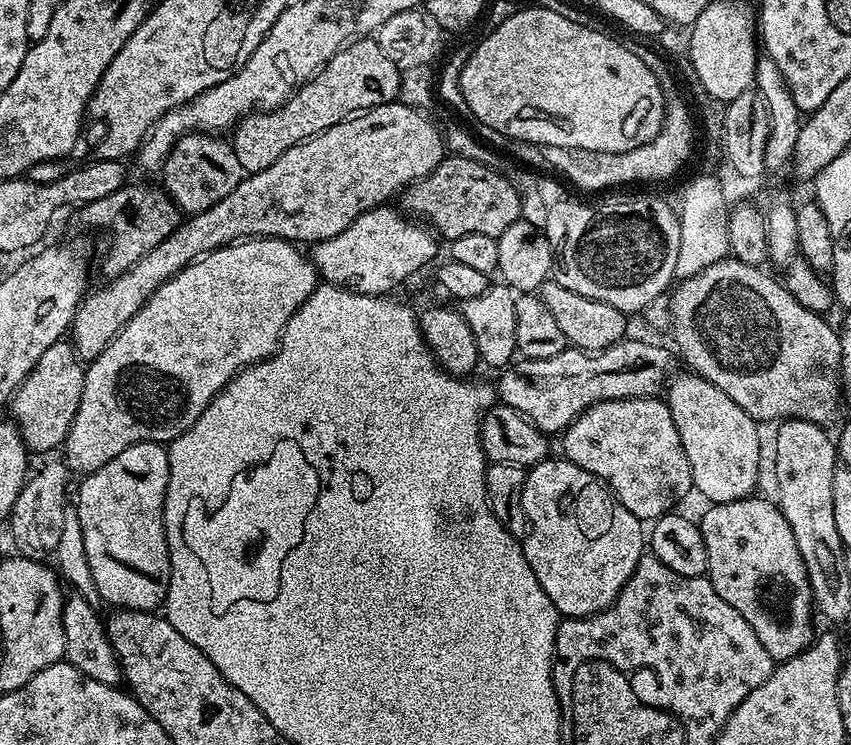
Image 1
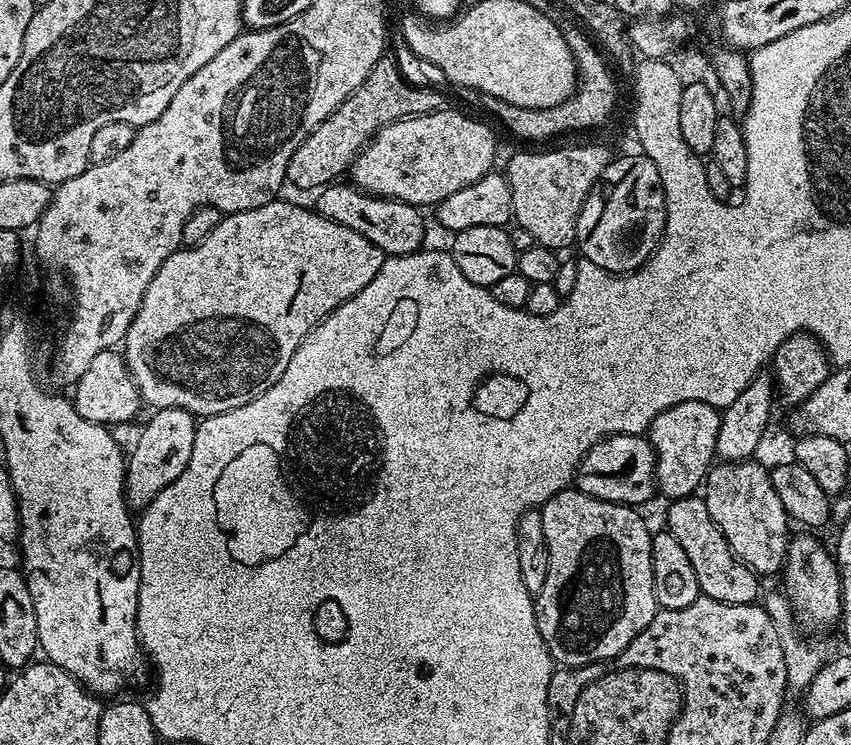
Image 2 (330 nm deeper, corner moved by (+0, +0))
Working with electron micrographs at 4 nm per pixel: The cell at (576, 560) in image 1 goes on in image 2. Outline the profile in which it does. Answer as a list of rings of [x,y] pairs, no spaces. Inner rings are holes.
[[[572,486],[551,496],[539,509],[542,518],[542,530],[544,531],[544,547],[548,549],[548,569],[546,570],[546,582],[542,585],[540,593],[534,598],[536,621],[538,622],[538,630],[542,634],[542,642],[546,642],[548,652],[557,665],[565,668],[581,668],[587,664],[604,664],[615,661],[616,656],[622,654],[622,650],[626,650],[626,646],[630,646],[630,642],[634,642],[634,638],[638,634],[642,634],[642,630],[646,630],[646,626],[650,626],[650,622],[658,610],[656,595],[654,594],[654,578],[652,577],[653,533],[648,532],[643,518],[636,512],[639,511],[635,507],[599,500]]]

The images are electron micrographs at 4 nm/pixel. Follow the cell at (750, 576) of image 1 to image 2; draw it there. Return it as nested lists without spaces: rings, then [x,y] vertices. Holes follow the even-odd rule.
[[[703,495],[683,496],[671,501],[667,506],[669,508],[666,531],[674,538],[678,538],[682,550],[686,550],[686,555],[690,557],[690,566],[694,566],[694,574],[698,574],[701,593],[723,604],[757,603],[761,595],[759,584],[761,581],[750,566],[743,564],[733,554],[732,547],[726,542],[722,530],[718,530],[714,518],[710,518]]]

